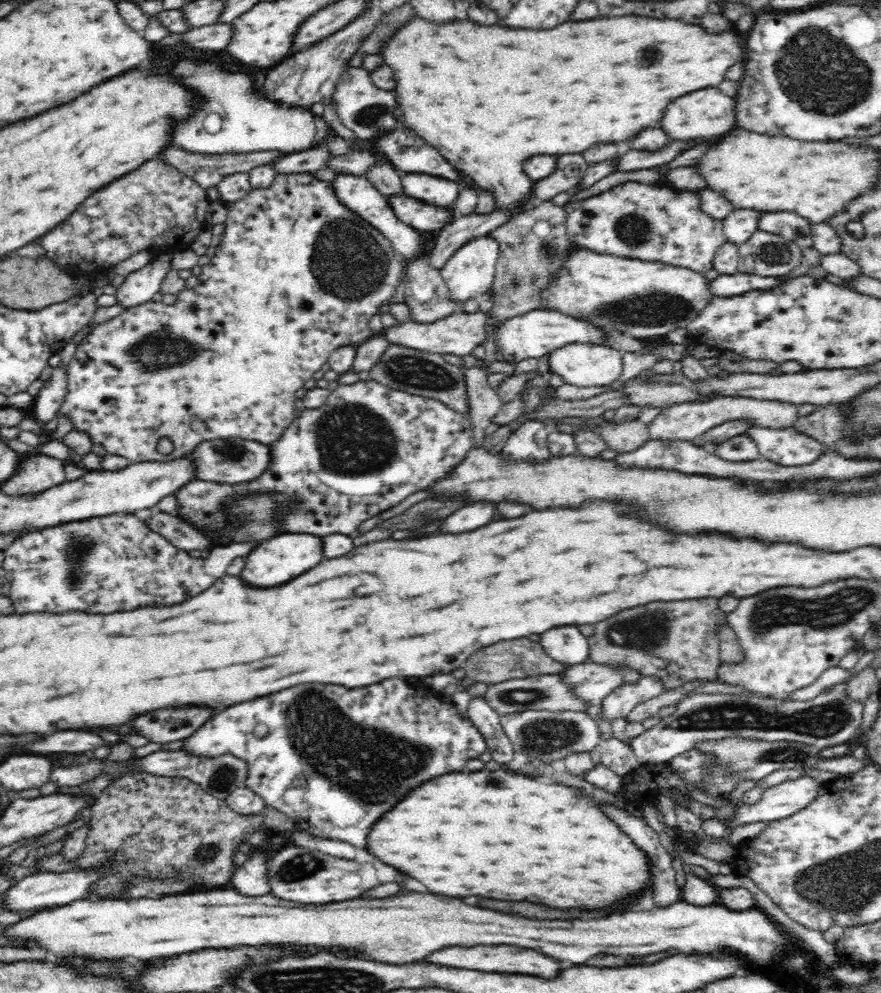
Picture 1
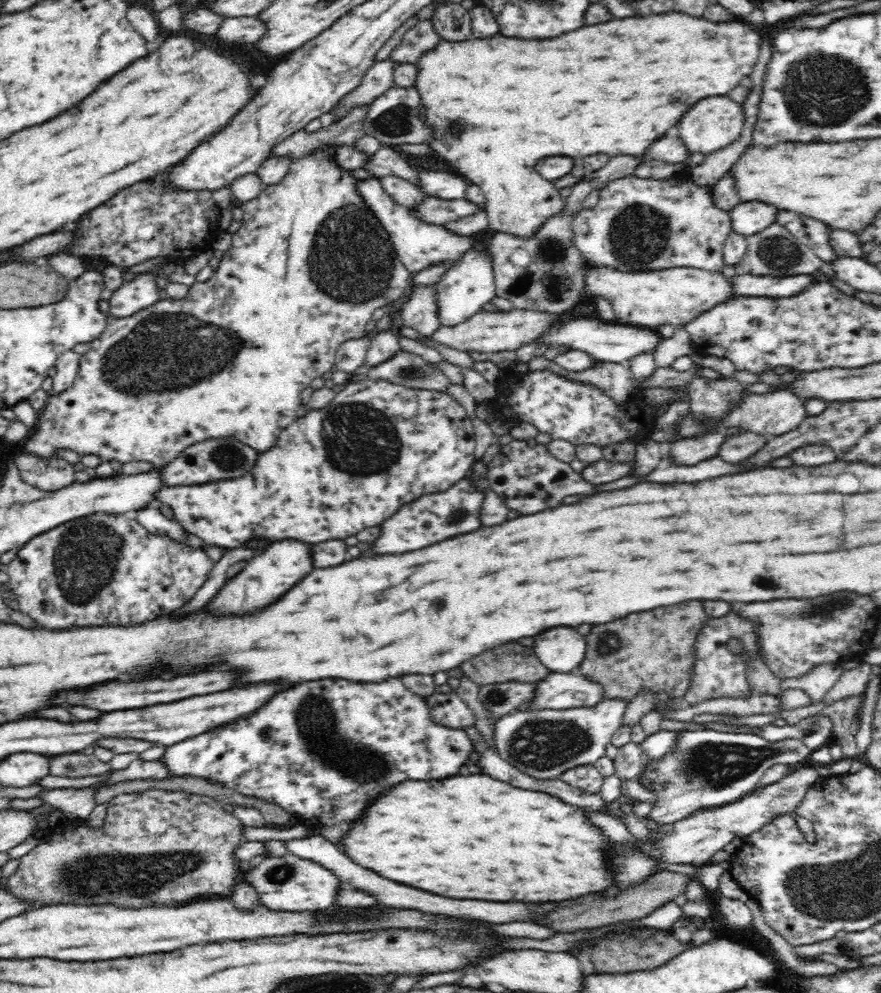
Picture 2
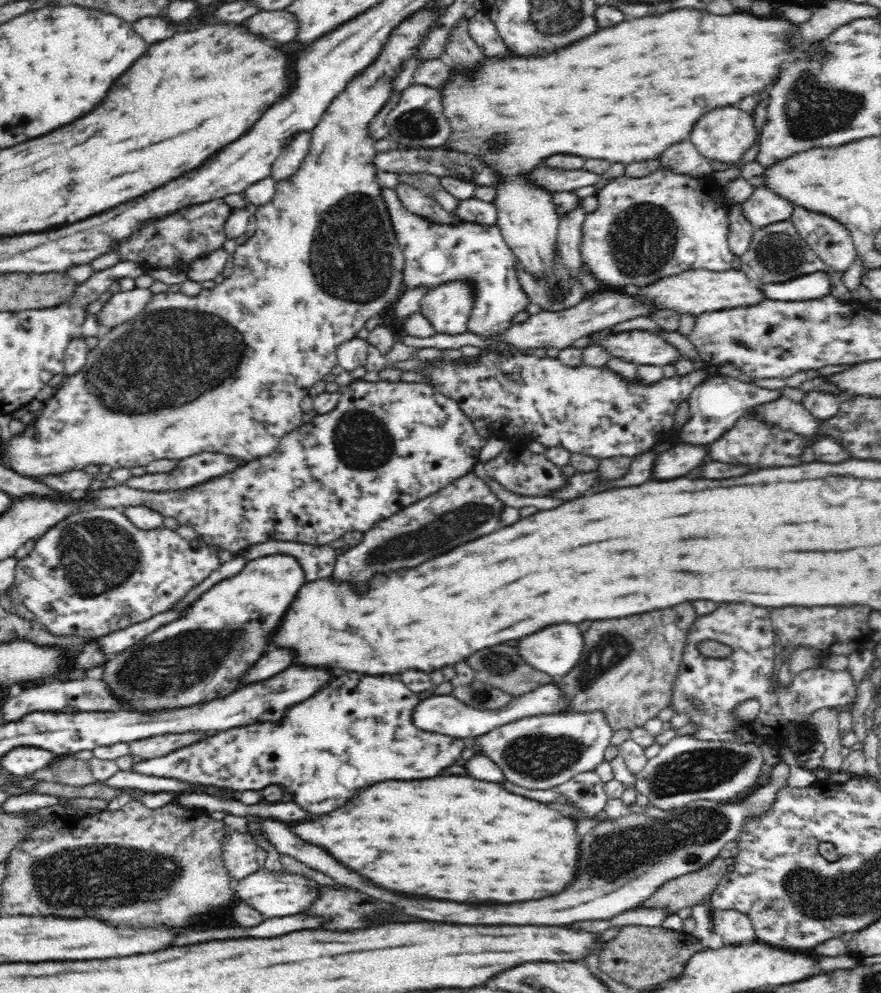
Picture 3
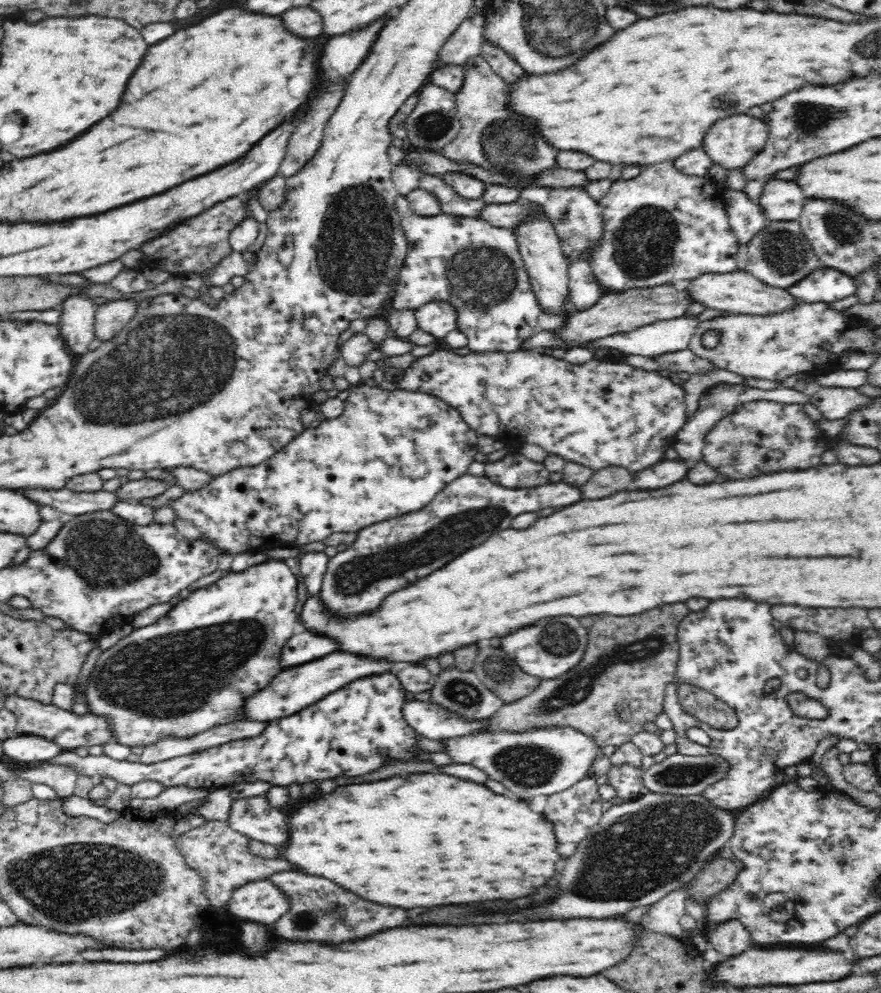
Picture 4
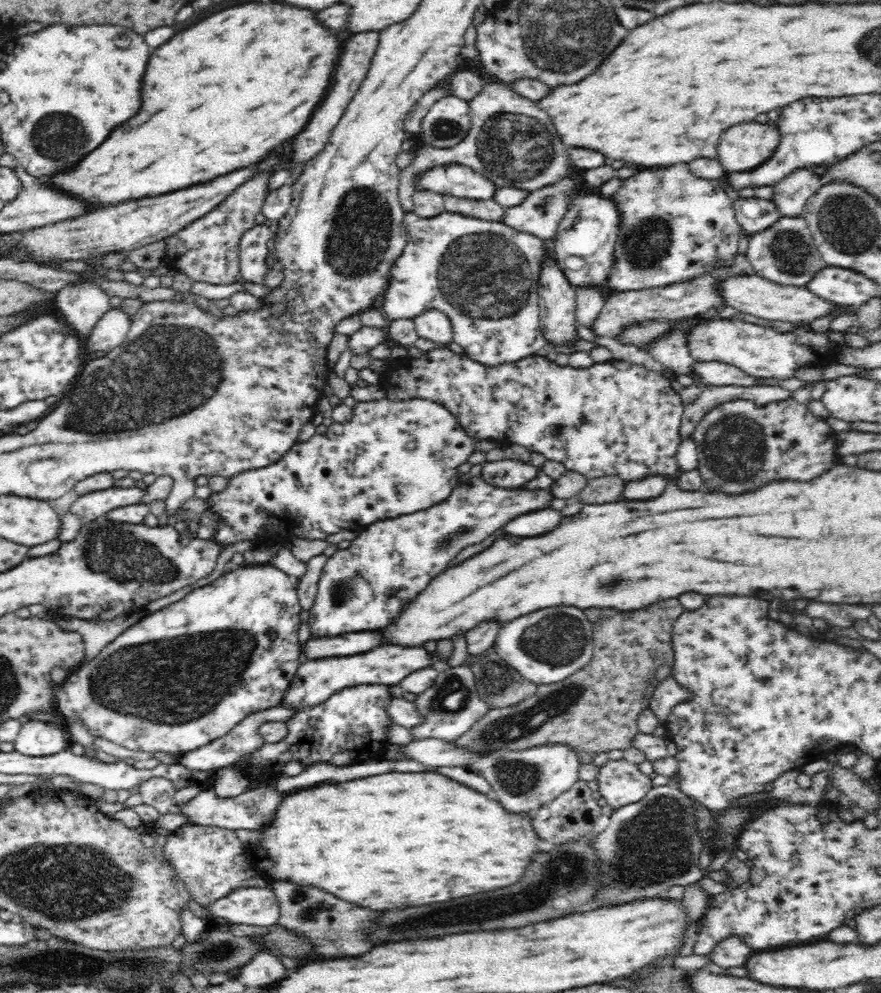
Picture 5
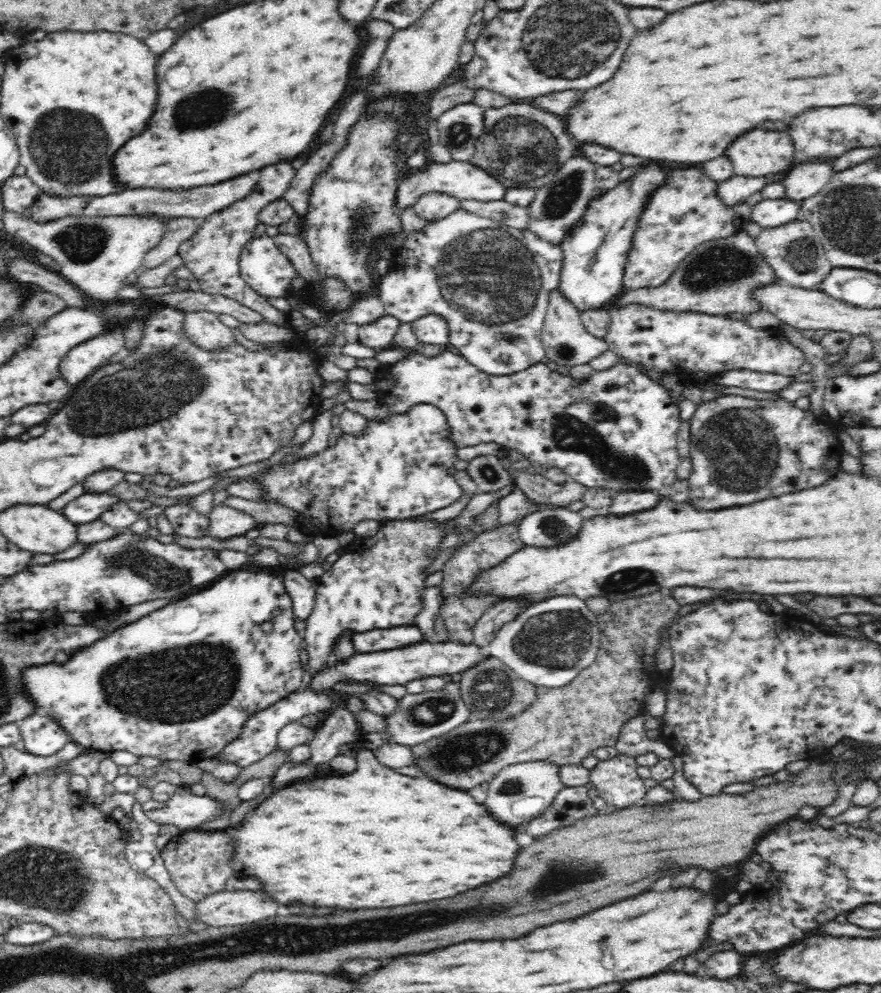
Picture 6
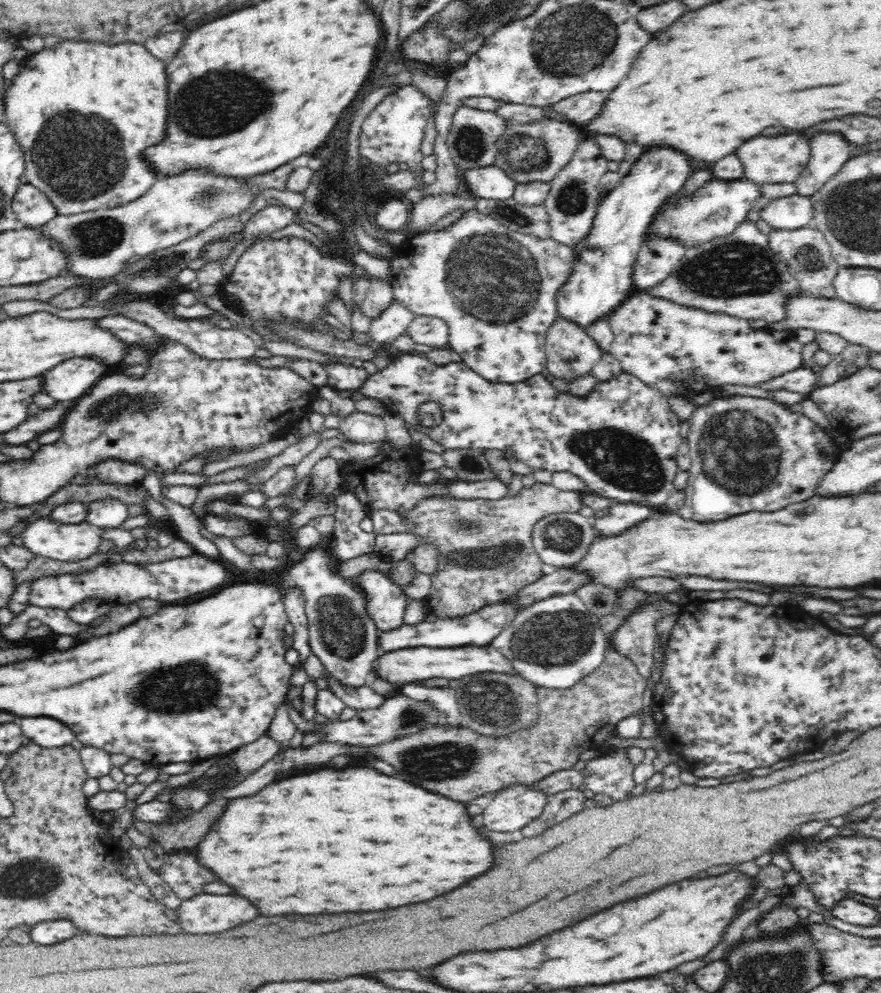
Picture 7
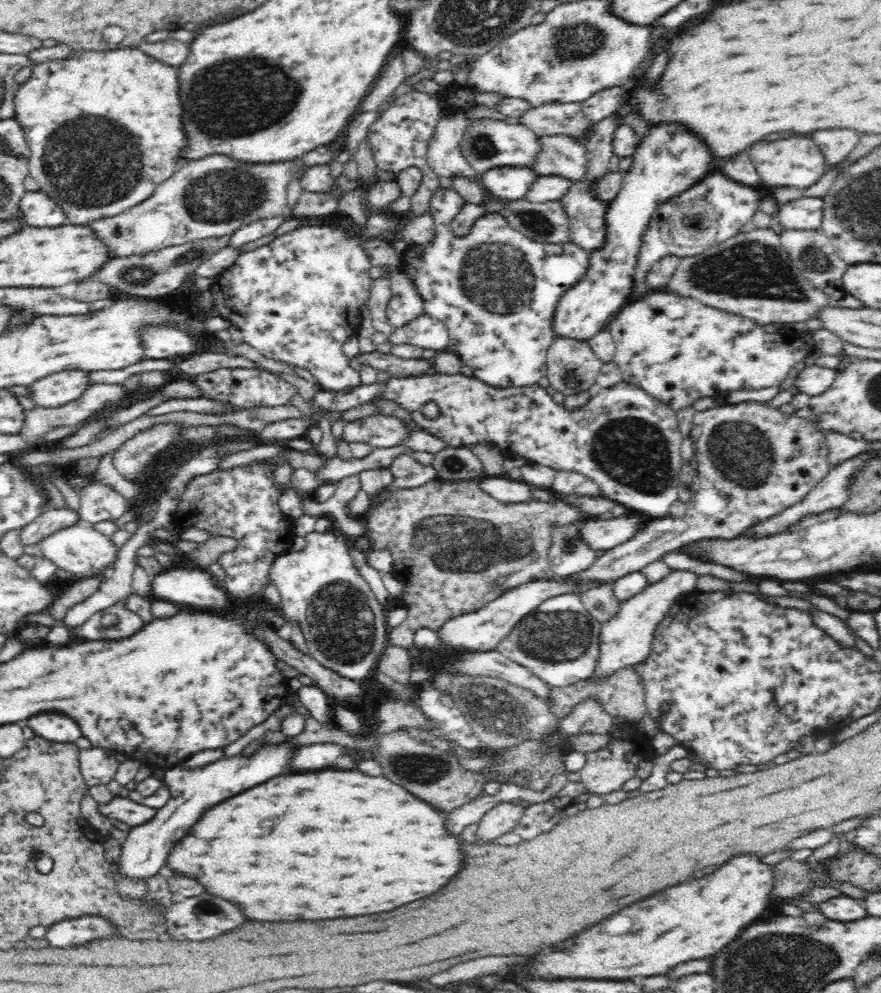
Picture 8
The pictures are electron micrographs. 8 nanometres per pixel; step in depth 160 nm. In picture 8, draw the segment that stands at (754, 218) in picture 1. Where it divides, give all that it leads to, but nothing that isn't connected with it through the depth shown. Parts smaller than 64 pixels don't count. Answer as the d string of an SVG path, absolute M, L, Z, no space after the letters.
M836 128L836 130L820 130L812 134L812 140L816 146L820 146L822 154L826 156L828 168L840 164L858 144L860 134L854 130L846 128Z

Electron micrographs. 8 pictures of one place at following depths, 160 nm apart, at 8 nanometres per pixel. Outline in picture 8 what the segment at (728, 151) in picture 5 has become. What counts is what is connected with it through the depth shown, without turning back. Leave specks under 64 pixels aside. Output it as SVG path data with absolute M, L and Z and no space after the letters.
M796 136L796 138L776 140L776 142L758 142L748 148L748 154L750 154L752 162L756 164L761 182L766 186L764 189L770 186L808 188L816 184L818 178L822 178L826 172L822 152L806 136Z

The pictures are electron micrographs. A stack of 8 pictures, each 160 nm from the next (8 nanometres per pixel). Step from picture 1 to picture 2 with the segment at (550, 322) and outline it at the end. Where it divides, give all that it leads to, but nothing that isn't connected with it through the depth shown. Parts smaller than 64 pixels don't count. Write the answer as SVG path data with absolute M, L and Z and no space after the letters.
M575 318L565 323L556 323L539 343L521 346L518 350L515 350L515 353L518 361L528 363L532 356L536 356L534 350L538 346L560 344L560 346L570 346L572 349L587 352L597 361L621 363L623 360L631 361L639 354L653 353L662 340L660 333L654 329L623 324L617 321L604 322L601 318Z

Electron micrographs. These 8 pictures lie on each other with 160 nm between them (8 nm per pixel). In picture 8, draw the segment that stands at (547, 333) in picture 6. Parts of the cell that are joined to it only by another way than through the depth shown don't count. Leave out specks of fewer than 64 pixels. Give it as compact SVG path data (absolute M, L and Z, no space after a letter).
M555 337L547 354L547 378L556 392L570 396L590 390L602 365L588 341Z

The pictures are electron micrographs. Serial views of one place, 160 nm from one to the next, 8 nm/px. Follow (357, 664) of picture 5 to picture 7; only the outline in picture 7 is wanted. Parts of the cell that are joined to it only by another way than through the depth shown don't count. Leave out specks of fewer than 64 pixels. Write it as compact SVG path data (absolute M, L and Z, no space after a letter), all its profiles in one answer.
M462 646L462 648L404 648L396 652L388 652L378 658L376 674L399 687L406 682L415 680L430 680L430 678L447 678L458 680L465 676L472 676L479 672L496 672L496 674L520 675L513 667L509 658L504 657L497 649L490 646Z

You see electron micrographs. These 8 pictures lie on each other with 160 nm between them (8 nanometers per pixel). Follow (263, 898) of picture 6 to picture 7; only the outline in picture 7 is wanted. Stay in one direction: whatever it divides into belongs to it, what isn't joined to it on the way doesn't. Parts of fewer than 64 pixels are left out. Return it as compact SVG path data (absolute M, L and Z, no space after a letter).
M198 894L182 900L175 910L176 923L188 934L214 934L254 920L258 910L242 896Z

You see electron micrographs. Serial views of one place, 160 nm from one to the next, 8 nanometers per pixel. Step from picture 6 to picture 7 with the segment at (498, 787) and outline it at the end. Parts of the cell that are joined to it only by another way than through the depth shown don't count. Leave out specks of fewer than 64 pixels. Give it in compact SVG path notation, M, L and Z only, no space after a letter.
M509 785L507 789L497 791L490 804L484 810L484 826L494 832L516 832L524 828L528 822L536 818L546 804L546 794L538 789L530 789L528 785Z

